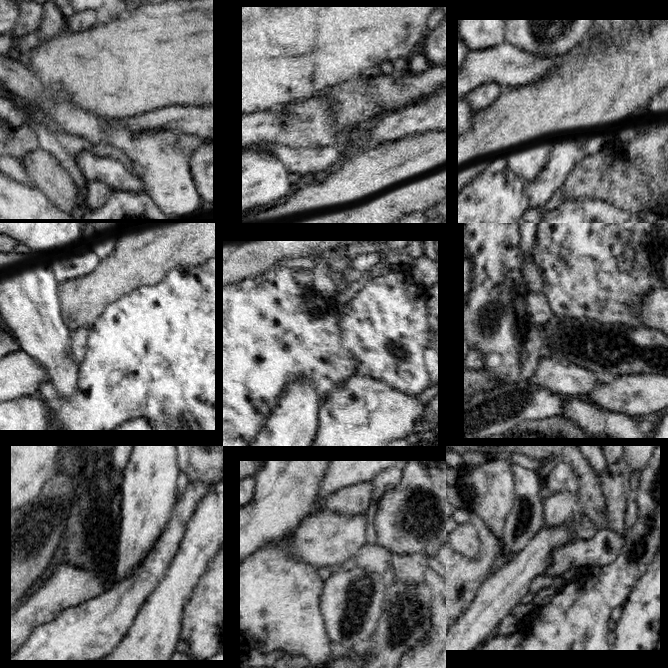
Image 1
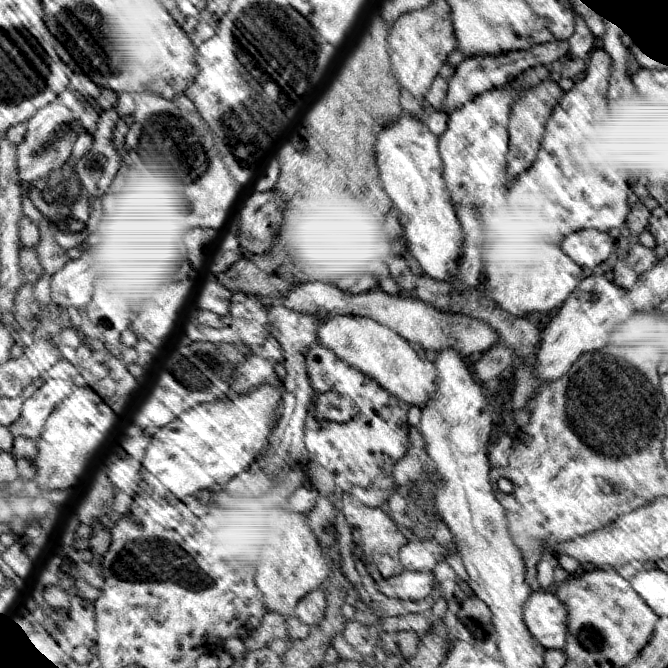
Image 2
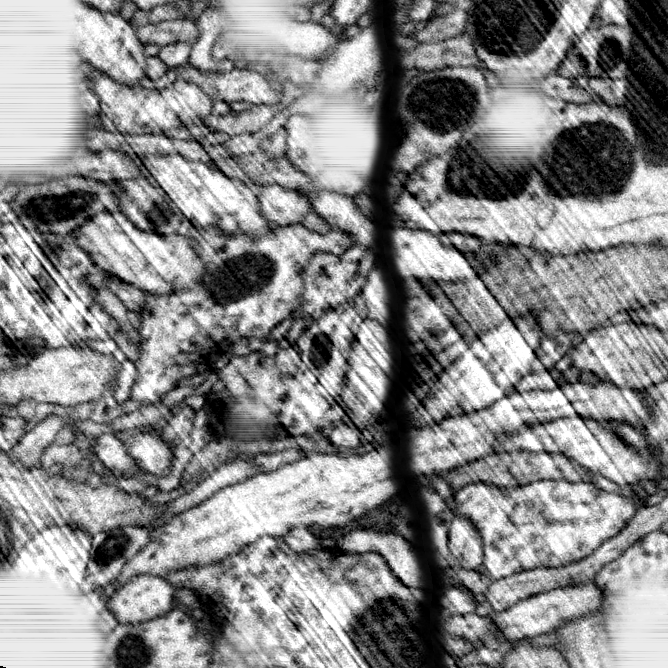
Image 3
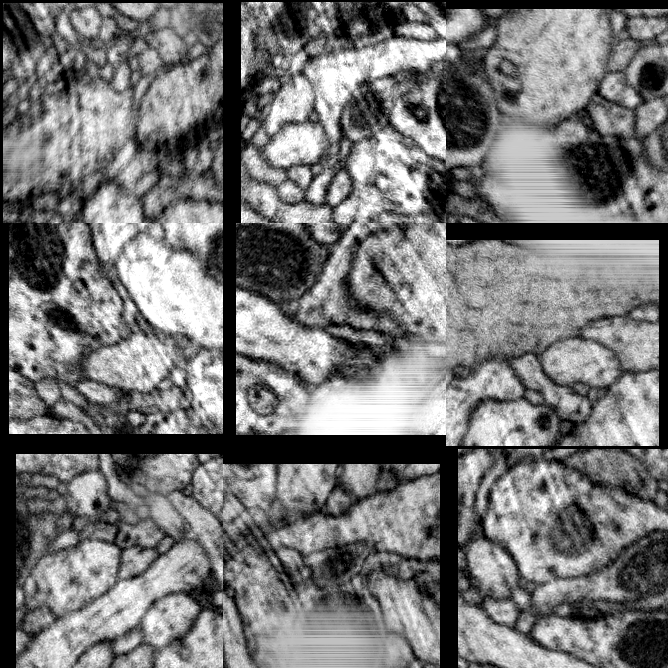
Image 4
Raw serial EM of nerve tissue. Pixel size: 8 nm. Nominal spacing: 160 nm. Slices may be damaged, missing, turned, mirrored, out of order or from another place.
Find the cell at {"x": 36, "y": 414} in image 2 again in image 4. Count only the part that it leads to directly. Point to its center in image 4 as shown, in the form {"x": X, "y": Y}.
{"x": 170, "y": 48}

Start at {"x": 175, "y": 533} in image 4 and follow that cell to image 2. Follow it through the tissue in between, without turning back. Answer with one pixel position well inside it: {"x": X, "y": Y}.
{"x": 412, "y": 585}

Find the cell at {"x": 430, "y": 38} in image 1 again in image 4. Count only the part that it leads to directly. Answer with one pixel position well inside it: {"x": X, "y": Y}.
{"x": 169, "y": 619}

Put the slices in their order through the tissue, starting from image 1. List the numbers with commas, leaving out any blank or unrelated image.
1, 3, 2, 4

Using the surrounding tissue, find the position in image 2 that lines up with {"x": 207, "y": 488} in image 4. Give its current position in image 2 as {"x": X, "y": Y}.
{"x": 418, "y": 522}

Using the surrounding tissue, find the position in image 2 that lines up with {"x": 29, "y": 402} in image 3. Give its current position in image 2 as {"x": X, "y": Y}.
{"x": 303, "y": 638}

